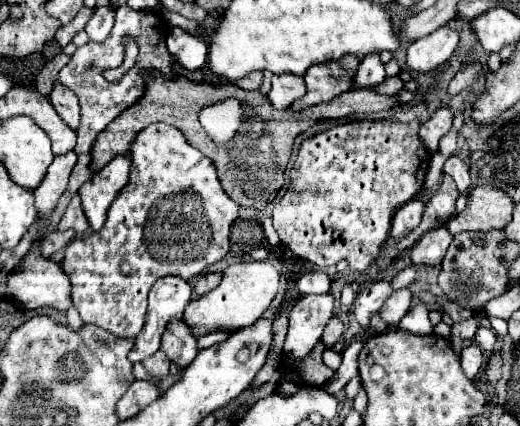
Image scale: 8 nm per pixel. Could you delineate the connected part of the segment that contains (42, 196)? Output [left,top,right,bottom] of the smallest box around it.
[33,152,77,216]

